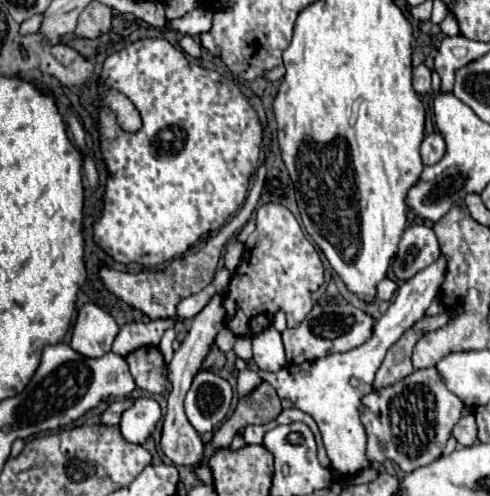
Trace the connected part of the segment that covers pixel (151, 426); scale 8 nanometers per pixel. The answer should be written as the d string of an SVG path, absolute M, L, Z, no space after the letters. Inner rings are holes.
M151 397L133 399L133 405L123 411L119 431L125 441L135 445L145 445L161 419L161 407Z

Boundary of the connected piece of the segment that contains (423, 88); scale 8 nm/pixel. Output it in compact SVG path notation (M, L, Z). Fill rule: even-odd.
M425 65L413 69L413 89L417 95L431 93L431 71Z

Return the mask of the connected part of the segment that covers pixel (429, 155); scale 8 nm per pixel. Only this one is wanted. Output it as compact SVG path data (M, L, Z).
M431 133L421 143L423 165L435 165L445 155L445 141L439 133Z

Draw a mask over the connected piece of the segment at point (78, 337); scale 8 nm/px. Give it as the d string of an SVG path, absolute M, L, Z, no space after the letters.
M85 303L77 313L71 347L83 357L101 357L109 353L117 333L119 327L111 313L95 303Z

